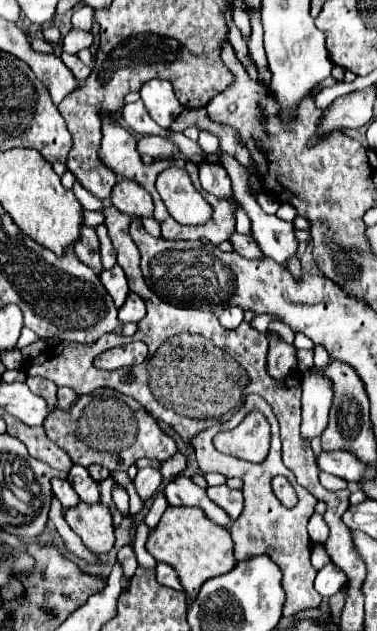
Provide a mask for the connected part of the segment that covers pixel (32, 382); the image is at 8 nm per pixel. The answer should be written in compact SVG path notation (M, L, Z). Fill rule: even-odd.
M29 376L27 378L27 386L31 388L31 392L43 397L47 403L50 411L57 408L57 389L51 380L45 378L37 378L37 376Z

